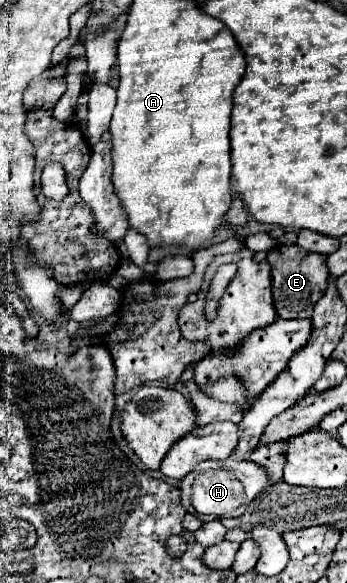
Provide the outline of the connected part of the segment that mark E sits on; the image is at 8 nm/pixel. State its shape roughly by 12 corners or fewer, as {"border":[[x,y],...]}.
{"border":[[327,257],[273,265],[273,299],[283,319],[311,317],[327,277]]}

